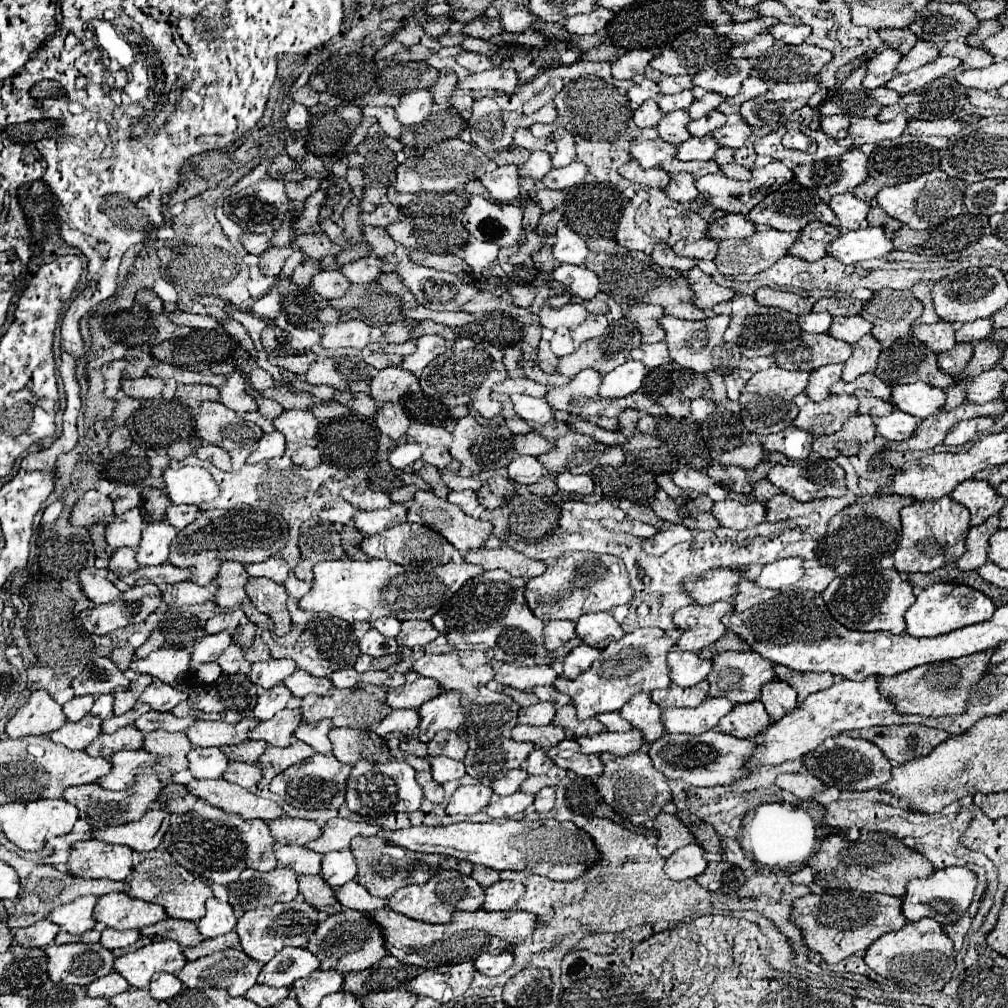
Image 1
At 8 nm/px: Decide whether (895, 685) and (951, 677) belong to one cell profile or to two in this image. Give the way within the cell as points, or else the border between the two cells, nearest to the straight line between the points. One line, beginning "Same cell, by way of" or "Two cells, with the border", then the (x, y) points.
Same cell, by way of (920, 688)

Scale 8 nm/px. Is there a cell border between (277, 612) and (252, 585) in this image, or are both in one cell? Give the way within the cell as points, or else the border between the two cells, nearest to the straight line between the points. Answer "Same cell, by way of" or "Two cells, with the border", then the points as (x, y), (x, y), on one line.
Same cell, by way of (272, 595)

